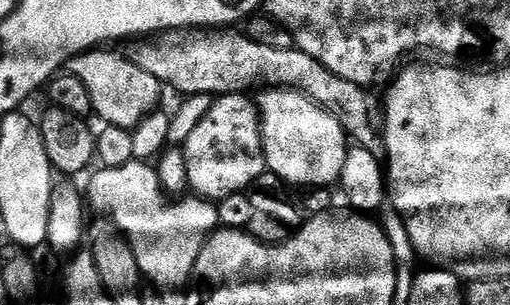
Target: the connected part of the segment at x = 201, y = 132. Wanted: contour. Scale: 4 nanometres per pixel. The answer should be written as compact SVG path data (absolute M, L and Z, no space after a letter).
M232 92L229 96L216 97L207 110L203 122L195 126L195 131L191 138L184 142L185 157L187 158L187 178L189 188L203 200L219 202L236 192L245 192L266 172L265 166L265 147L261 137L261 114L256 103L249 101L248 95L240 92Z

